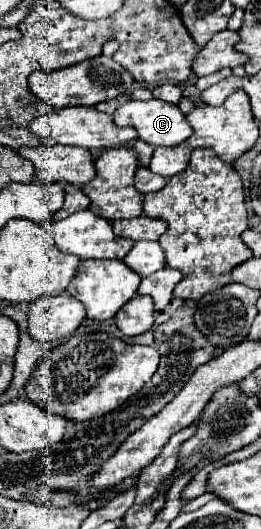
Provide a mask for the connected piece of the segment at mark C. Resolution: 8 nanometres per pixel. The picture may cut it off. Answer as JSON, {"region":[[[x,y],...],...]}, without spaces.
{"region":[[[155,98],[147,102],[129,100],[121,104],[113,114],[113,122],[117,126],[133,126],[139,132],[139,138],[153,148],[177,146],[193,134],[193,128],[175,104]]]}

